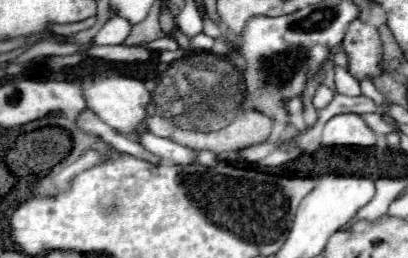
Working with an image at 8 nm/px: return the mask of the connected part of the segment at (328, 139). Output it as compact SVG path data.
M340 114L326 122L322 132L324 146L374 146L376 134L358 114Z

